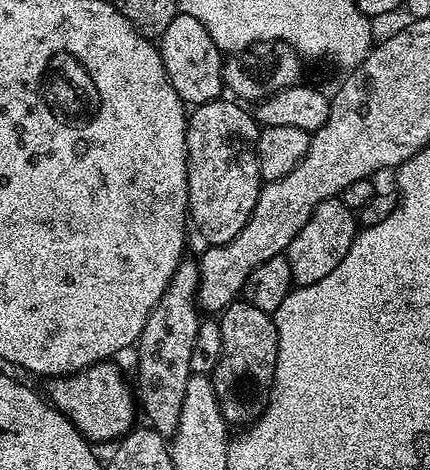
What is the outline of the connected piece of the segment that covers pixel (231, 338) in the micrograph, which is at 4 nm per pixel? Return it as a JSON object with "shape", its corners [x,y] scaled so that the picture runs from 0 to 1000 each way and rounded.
{"shape":[[[556,634],[512,666],[521,745],[512,770],[493,794],[507,862],[528,904],[544,906],[551,894],[588,898],[619,870],[623,836],[637,823],[637,789],[647,760],[647,713],[630,666],[586,651]]]}

